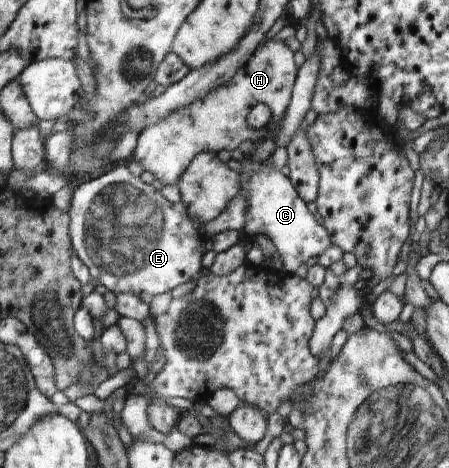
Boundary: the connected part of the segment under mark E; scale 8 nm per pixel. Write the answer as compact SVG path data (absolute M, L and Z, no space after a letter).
M125 162L78 186L70 200L68 214L71 217L70 236L75 239L78 258L88 267L91 282L95 285L102 284L112 292L132 292L150 304L154 296L171 292L184 282L196 280L200 273L206 271L200 252L202 234L197 224L188 217L183 203L170 203L152 185L133 176Z

